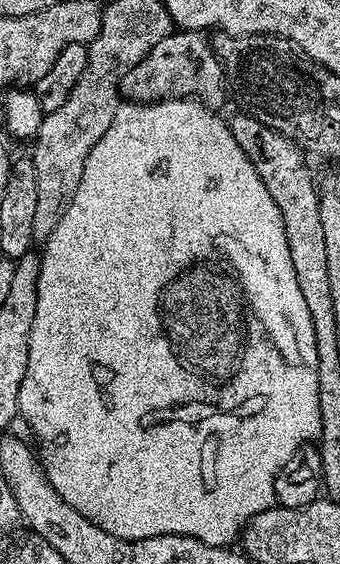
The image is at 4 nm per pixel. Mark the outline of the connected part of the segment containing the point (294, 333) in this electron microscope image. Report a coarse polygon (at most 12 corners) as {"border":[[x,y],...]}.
{"border":[[122,101],[20,417],[134,542],[232,547],[321,437],[230,123]]}

